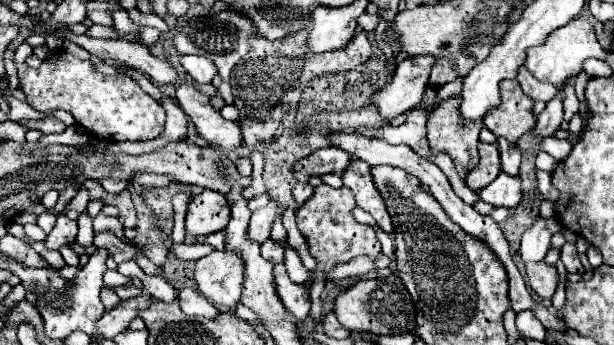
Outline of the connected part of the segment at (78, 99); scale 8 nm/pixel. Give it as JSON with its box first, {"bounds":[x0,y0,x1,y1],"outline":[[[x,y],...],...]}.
{"bounds":[18,52,164,140],"outline":[[[68,52],[48,56],[40,68],[18,64],[18,88],[26,94],[26,102],[40,112],[66,110],[92,136],[104,140],[152,140],[164,130],[164,108],[150,98],[140,86],[124,76],[104,76],[94,70],[90,60],[80,60]]]}

